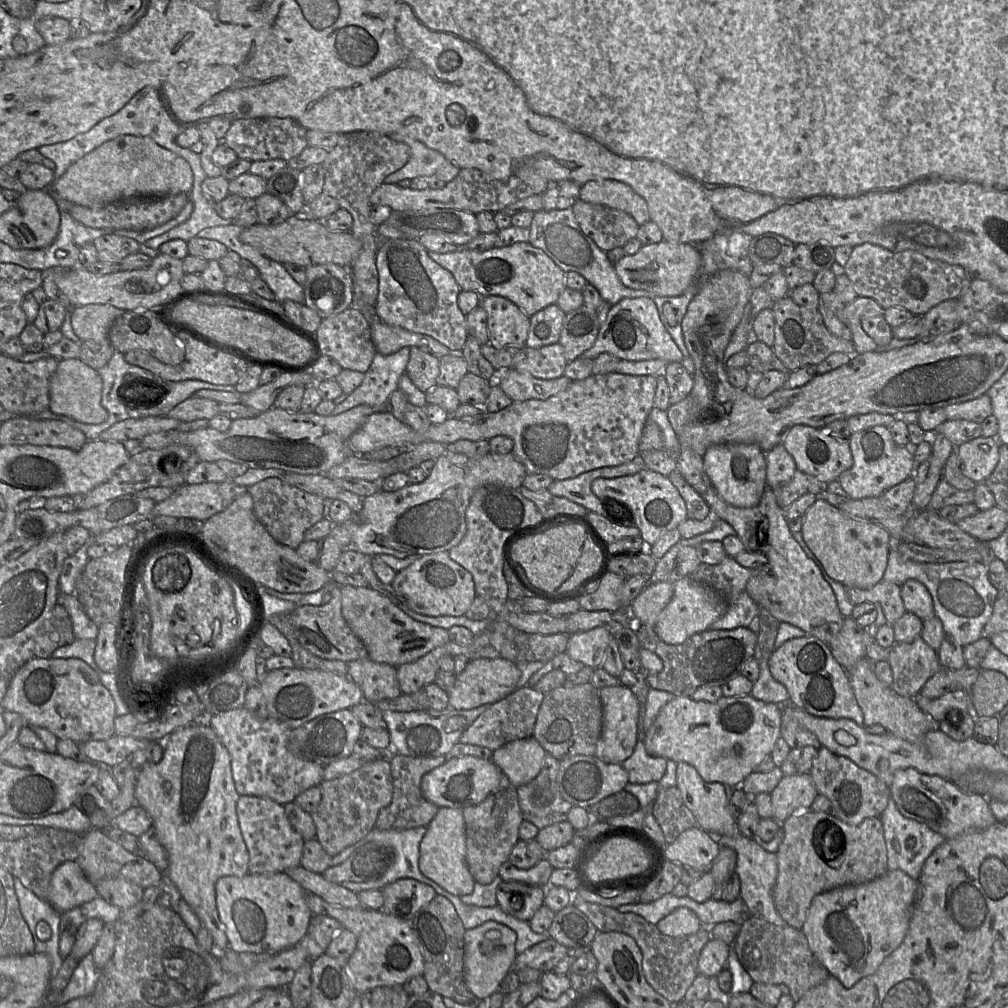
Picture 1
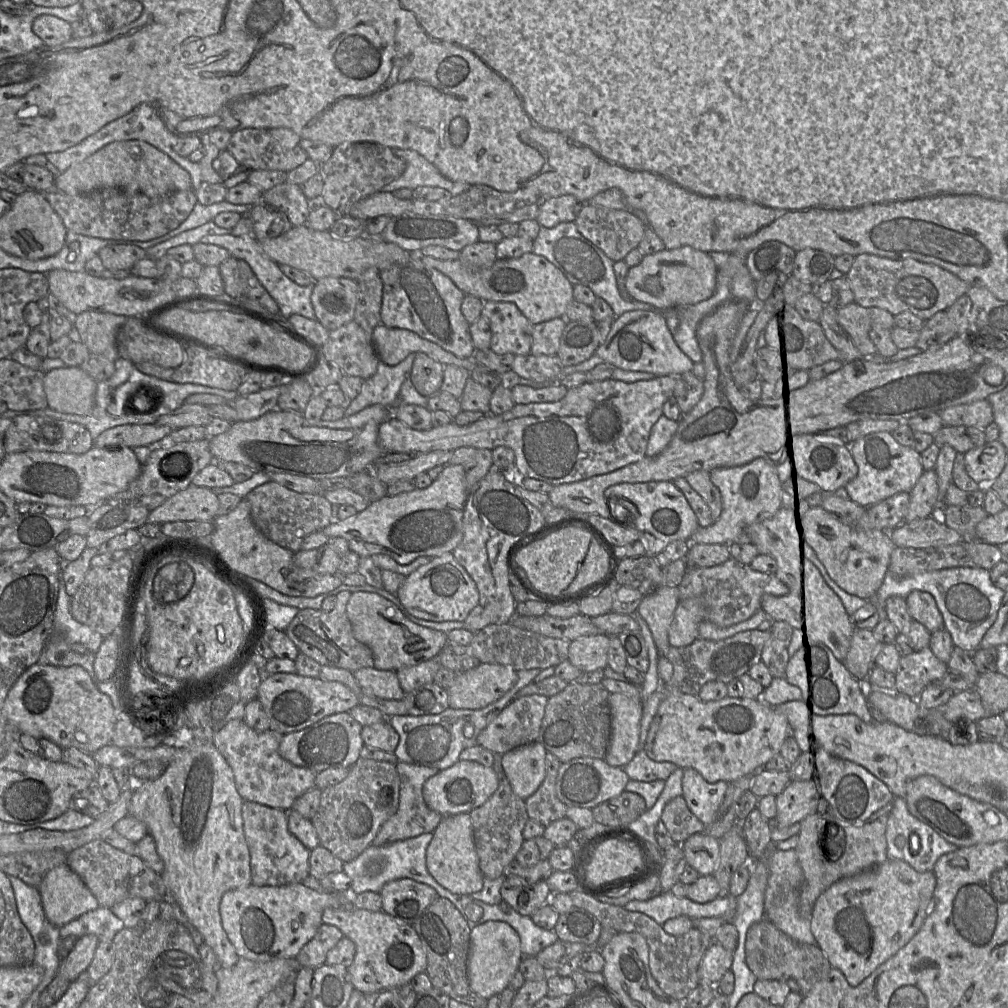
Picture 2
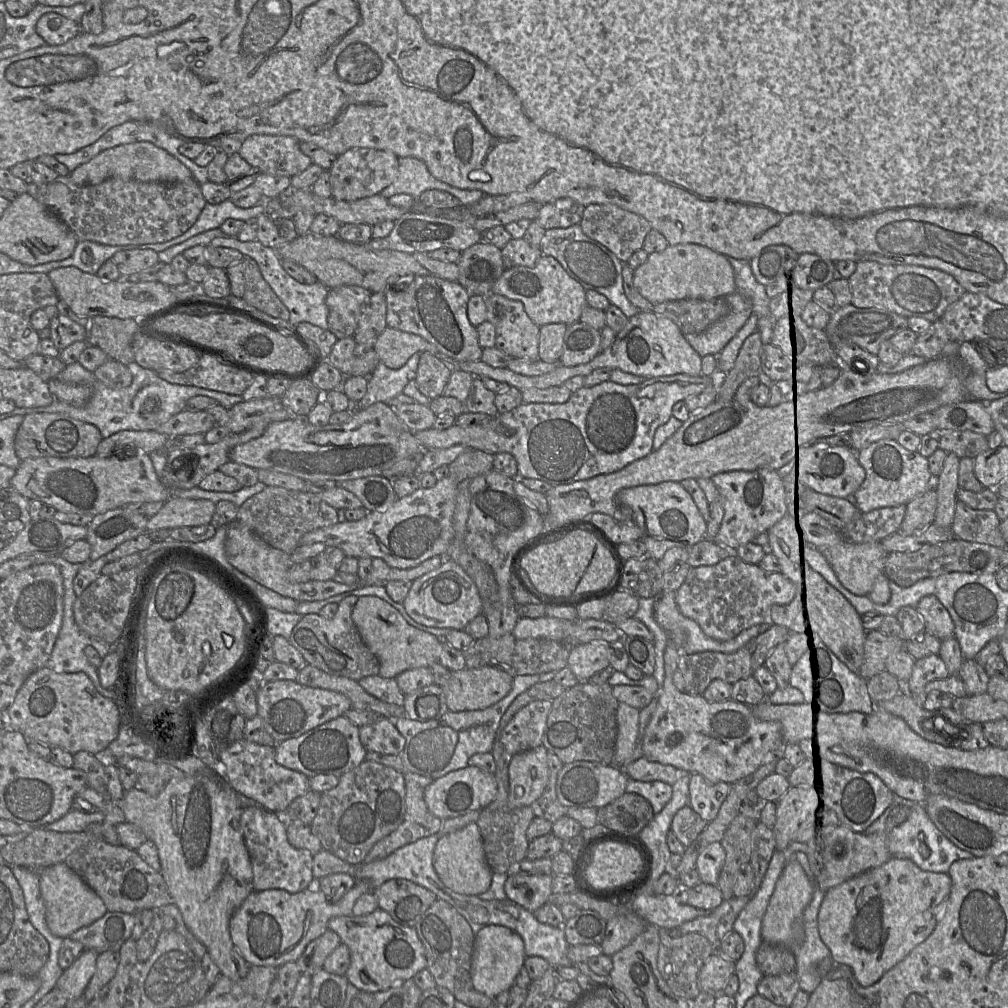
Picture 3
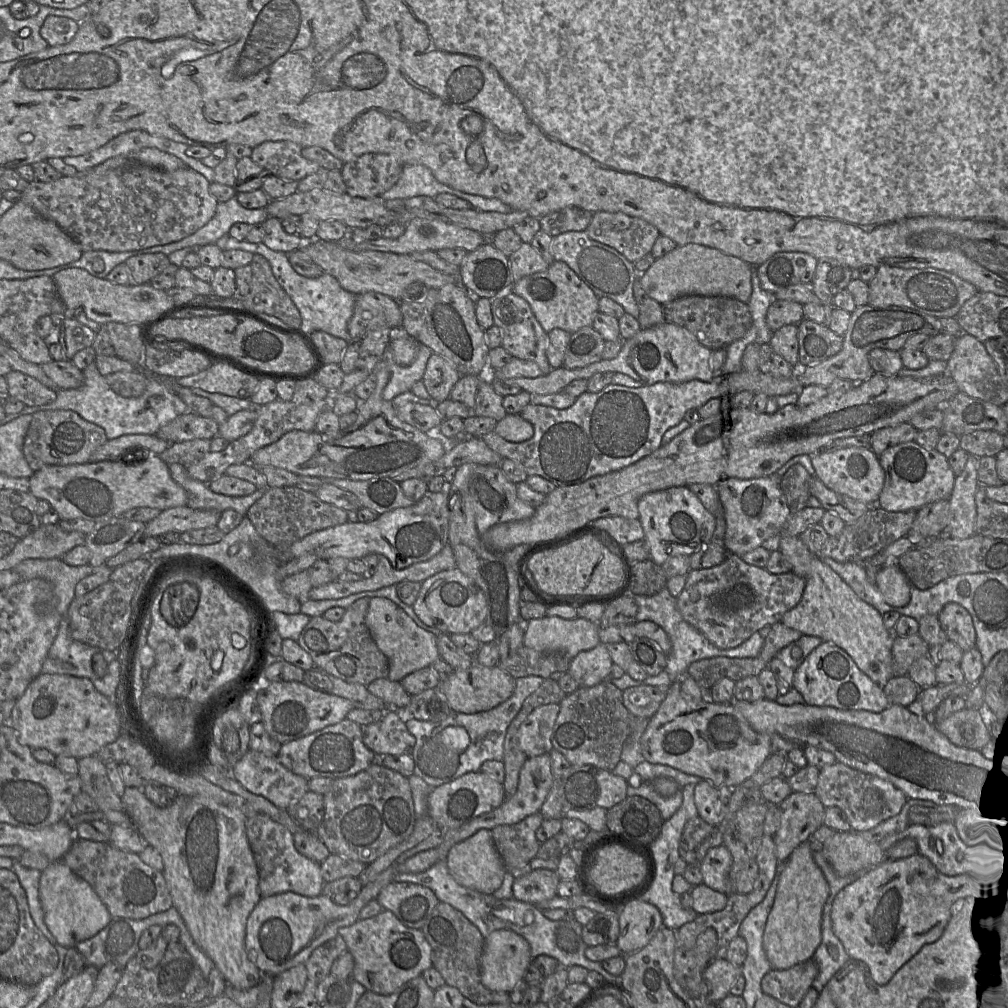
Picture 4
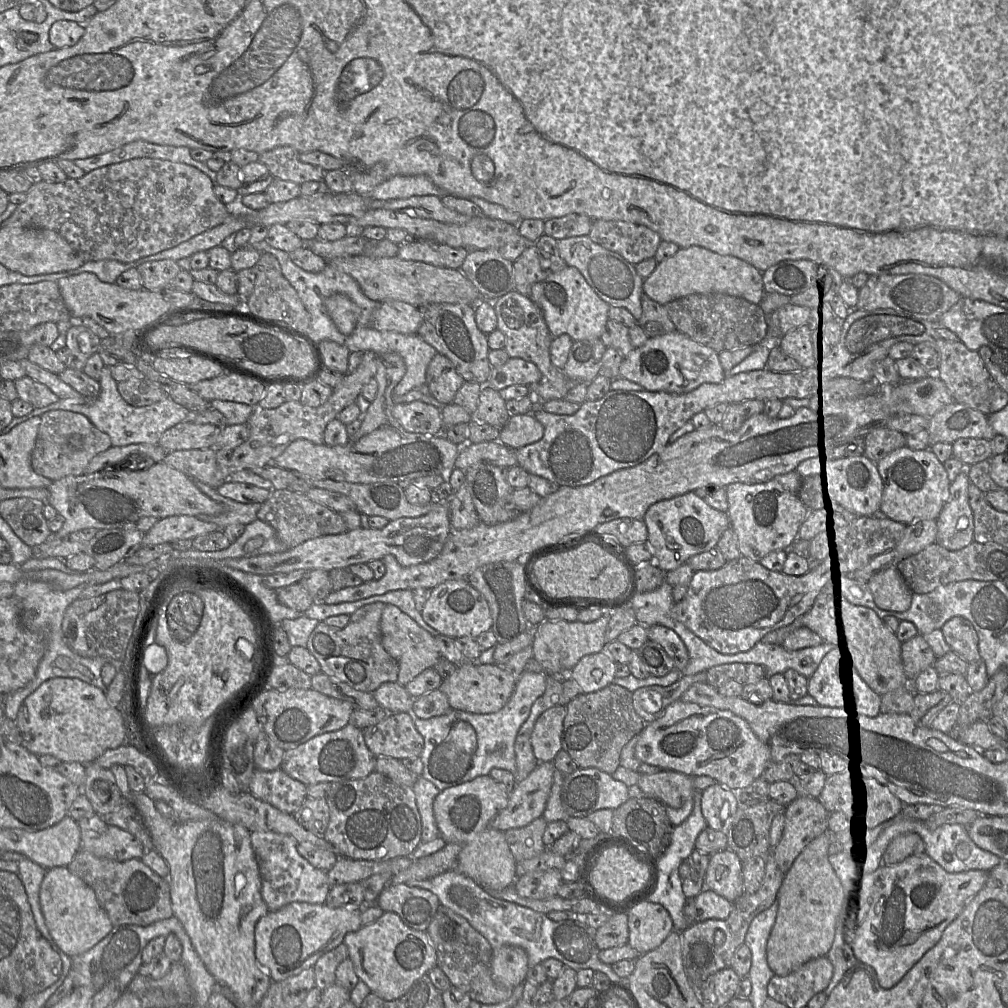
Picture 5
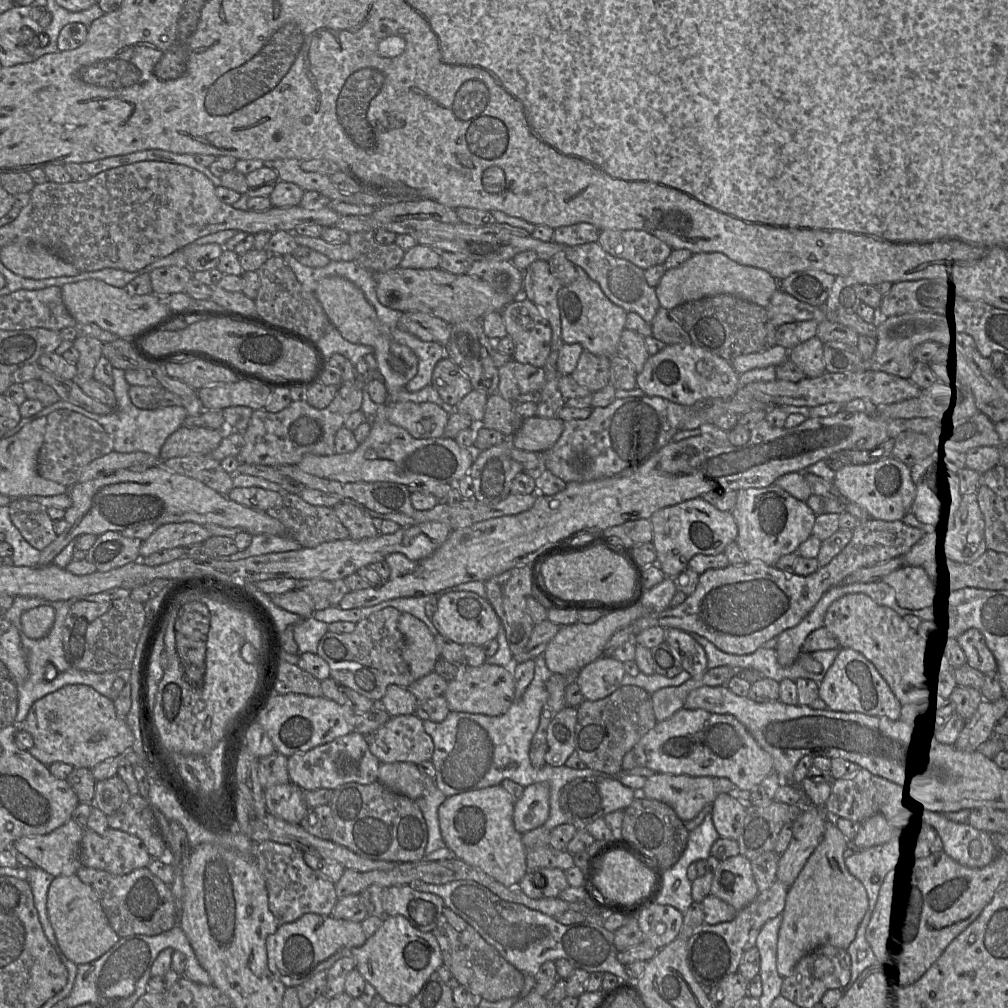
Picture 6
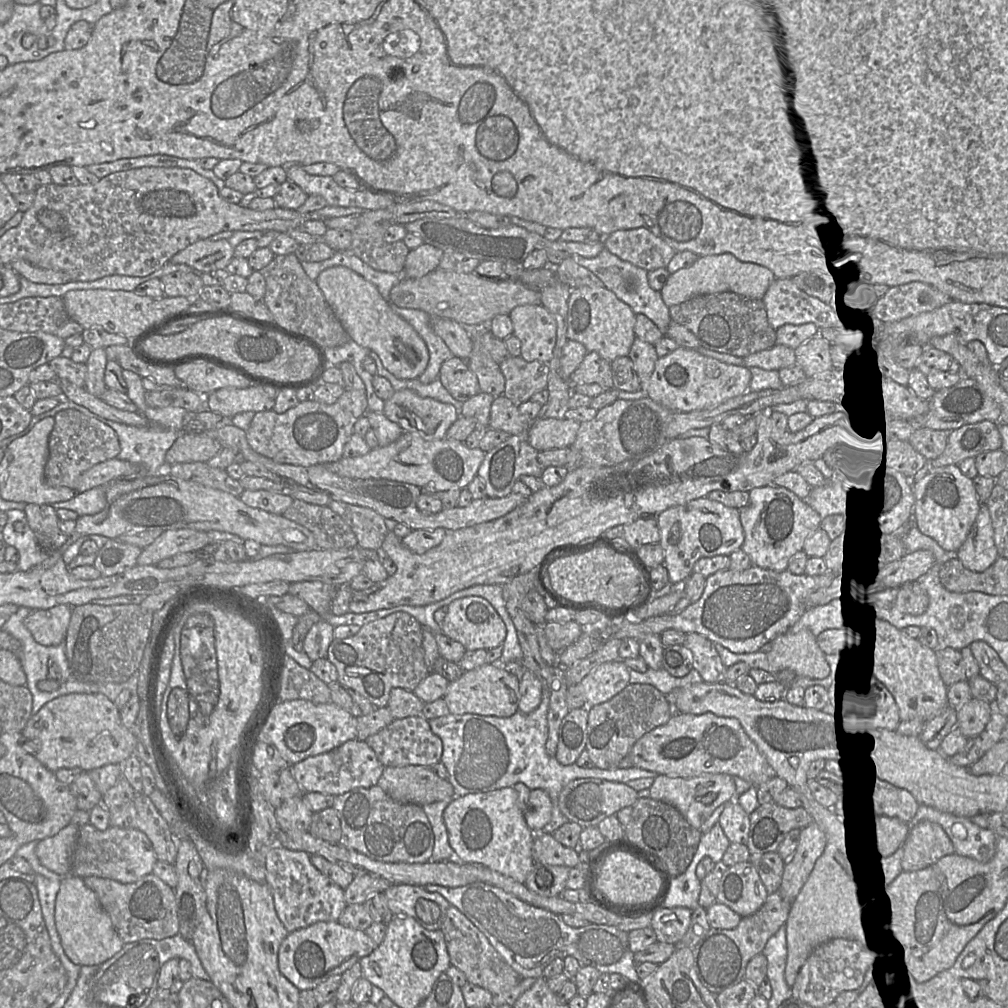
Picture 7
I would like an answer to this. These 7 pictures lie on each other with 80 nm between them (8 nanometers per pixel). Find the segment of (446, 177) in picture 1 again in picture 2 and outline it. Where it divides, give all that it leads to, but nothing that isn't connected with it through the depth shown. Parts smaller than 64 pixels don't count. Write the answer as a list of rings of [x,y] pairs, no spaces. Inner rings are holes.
[[[393,150],[398,157],[406,161],[407,168],[401,176],[385,185],[381,191],[392,193],[400,188],[414,190],[417,187],[430,186],[444,188],[452,195],[459,195],[471,186],[468,183],[454,182],[447,179],[432,163],[414,150]]]

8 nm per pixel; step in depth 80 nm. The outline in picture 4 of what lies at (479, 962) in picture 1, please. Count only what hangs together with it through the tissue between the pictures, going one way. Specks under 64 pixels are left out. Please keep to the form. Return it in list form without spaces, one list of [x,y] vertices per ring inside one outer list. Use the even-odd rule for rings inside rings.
[[[509,929],[494,930],[484,940],[481,982],[491,991],[510,993],[531,962],[529,944],[521,935]]]

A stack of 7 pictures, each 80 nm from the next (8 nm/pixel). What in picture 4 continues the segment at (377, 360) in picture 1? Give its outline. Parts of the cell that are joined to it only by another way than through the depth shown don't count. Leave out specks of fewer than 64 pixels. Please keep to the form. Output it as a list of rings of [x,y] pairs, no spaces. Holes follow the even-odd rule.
[[[419,343],[416,357],[412,363],[400,366],[392,360],[392,354],[387,347],[382,360],[386,360],[390,379],[382,392],[383,399],[391,402],[396,396],[410,391],[412,386],[422,379],[427,361],[432,353],[430,348]]]

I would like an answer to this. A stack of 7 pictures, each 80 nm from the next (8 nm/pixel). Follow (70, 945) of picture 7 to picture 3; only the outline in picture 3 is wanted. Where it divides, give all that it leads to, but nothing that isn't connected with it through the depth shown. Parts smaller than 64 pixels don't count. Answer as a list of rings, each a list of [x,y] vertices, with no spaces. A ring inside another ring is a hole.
[[[65,863],[40,870],[38,875],[46,923],[53,935],[69,938],[72,933],[91,925],[108,912],[101,898]]]

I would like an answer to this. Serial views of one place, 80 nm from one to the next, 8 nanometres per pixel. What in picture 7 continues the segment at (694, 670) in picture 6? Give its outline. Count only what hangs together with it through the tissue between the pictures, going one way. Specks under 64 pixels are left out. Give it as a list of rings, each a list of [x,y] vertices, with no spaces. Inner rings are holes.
[[[688,633],[682,645],[691,651],[693,669],[699,672],[704,682],[724,682],[727,667],[722,663],[713,642],[700,634]]]

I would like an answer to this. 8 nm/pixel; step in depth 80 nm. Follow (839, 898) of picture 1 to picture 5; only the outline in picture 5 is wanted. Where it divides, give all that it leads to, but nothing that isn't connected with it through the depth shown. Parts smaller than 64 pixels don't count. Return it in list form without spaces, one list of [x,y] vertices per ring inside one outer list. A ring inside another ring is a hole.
[[[927,854],[911,856],[900,863],[886,865],[868,881],[864,888],[854,888],[852,891],[847,891],[847,939],[859,955],[861,962],[867,963],[875,970],[879,984],[886,989],[892,988],[908,973],[926,952],[939,942],[944,930],[962,912],[968,901],[984,887],[987,878],[988,875],[985,871],[974,870],[960,873],[949,873]]]

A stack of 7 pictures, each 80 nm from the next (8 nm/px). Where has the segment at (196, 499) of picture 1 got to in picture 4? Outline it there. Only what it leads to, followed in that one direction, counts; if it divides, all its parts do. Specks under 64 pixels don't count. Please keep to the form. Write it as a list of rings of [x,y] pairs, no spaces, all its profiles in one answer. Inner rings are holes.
[[[188,505],[168,508],[145,524],[144,537],[215,527],[219,516],[220,513],[215,510],[196,509]]]

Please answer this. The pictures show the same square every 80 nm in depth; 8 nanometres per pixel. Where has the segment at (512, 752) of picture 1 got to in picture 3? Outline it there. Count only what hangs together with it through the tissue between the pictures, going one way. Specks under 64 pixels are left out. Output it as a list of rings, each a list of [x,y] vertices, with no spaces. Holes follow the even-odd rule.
[[[540,745],[512,756],[508,768],[508,808],[531,806],[542,795],[549,780],[547,755],[548,750]]]

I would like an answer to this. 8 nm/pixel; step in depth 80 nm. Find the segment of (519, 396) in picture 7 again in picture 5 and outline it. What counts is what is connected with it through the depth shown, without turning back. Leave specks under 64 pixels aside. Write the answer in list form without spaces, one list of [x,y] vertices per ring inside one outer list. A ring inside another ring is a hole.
[[[510,358],[504,365],[493,368],[488,385],[500,391],[511,385],[530,385],[540,382],[543,374],[531,361]]]

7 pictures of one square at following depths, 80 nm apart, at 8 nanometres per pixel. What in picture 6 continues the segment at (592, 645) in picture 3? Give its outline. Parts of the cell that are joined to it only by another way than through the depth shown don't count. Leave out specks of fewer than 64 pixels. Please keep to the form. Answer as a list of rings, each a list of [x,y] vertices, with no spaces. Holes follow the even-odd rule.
[[[602,655],[581,668],[576,682],[585,699],[603,699],[622,686],[626,674],[623,664],[611,655]]]

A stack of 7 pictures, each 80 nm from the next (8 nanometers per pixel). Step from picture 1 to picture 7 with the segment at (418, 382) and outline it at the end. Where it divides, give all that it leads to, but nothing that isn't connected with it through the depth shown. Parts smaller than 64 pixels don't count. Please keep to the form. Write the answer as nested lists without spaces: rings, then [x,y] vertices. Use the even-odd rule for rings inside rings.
[[[458,357],[443,362],[438,380],[454,399],[462,403],[480,392],[477,376],[467,362]]]

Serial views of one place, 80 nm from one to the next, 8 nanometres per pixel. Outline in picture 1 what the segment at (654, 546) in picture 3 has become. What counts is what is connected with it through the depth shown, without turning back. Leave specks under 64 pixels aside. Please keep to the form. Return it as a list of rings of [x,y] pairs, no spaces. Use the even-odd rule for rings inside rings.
[[[649,469],[617,478],[597,478],[592,482],[591,490],[606,503],[609,515],[609,507],[613,507],[615,511],[614,503],[623,508],[627,518],[631,519],[635,528],[639,529],[640,538],[647,547],[653,545],[668,531],[676,530],[683,521],[688,519],[686,504],[677,489],[666,476]]]

